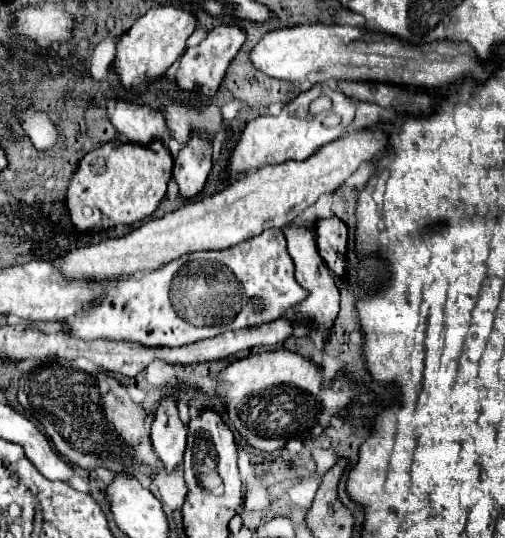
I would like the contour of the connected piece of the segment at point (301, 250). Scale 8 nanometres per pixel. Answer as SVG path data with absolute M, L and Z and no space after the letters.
M284 227L284 233L286 233L290 257L292 257L294 265L296 265L294 277L298 281L298 285L308 291L308 297L296 305L296 313L292 315L292 321L294 321L294 325L310 327L308 335L310 333L322 333L324 339L328 339L330 337L330 329L334 325L334 319L336 319L336 315L340 311L338 285L336 285L330 269L326 267L324 259L318 255L318 247L316 247L312 231L308 231L304 227Z

